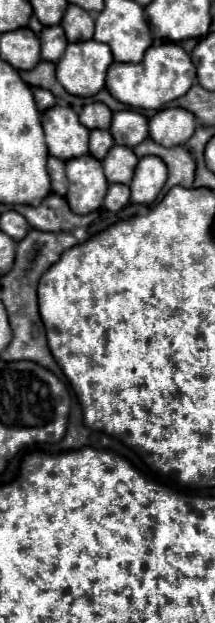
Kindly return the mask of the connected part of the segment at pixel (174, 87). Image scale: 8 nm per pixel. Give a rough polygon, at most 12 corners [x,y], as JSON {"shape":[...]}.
{"shape":[[176,43],[112,63],[106,89],[132,109],[188,93],[196,67]]}

